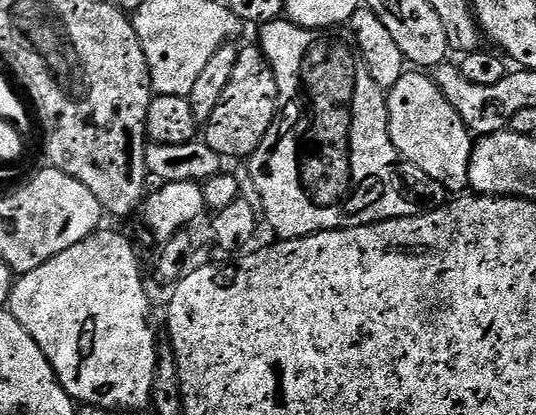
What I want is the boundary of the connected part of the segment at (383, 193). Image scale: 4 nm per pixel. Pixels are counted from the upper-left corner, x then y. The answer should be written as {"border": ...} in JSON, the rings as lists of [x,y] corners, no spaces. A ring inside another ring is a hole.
{"border":[[[289,19],[271,21],[268,25],[258,30],[257,44],[262,49],[273,75],[277,79],[277,91],[279,92],[279,112],[274,123],[269,127],[265,139],[257,147],[257,151],[249,158],[251,164],[251,181],[263,200],[261,213],[271,224],[271,229],[276,238],[285,241],[296,241],[299,237],[311,237],[314,233],[324,233],[334,229],[352,229],[362,225],[376,225],[379,221],[392,221],[398,217],[416,217],[422,213],[431,213],[435,209],[447,204],[449,194],[447,188],[425,175],[421,167],[409,163],[393,147],[393,139],[389,135],[389,115],[387,114],[387,93],[377,83],[373,83],[373,75],[369,75],[369,67],[365,67],[365,59],[357,47],[355,38],[347,27],[334,29],[302,29],[294,25]]]}

